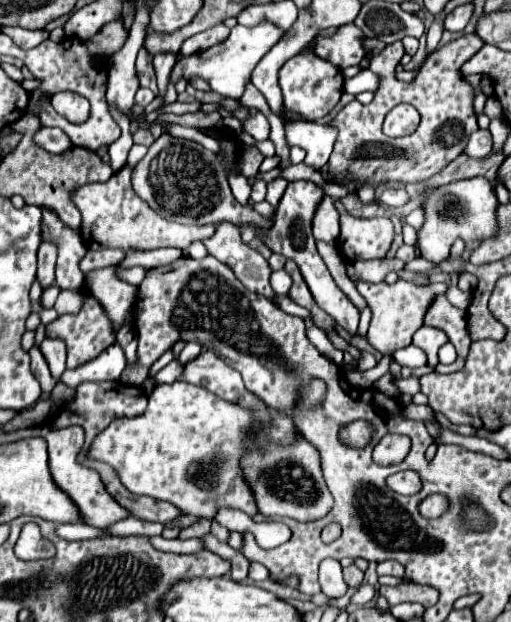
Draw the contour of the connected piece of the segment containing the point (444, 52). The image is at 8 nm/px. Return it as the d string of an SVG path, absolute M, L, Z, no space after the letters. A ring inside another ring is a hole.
M463 34L461 38L437 48L431 52L429 60L419 72L419 78L411 84L399 82L395 78L395 66L403 56L403 44L393 42L387 44L379 54L371 58L371 72L379 76L379 88L375 90L375 98L371 104L349 102L331 122L329 126L337 128L337 140L333 154L329 158L329 168L341 180L349 184L349 190L355 192L355 182L369 180L373 186L389 180L401 182L421 182L441 168L445 168L451 160L455 160L473 130L477 130L477 118L473 110L473 90L463 80L459 68L467 62L479 48L483 40L477 34ZM397 104L411 104L421 114L421 124L415 134L391 140L381 132L383 120L387 112Z

